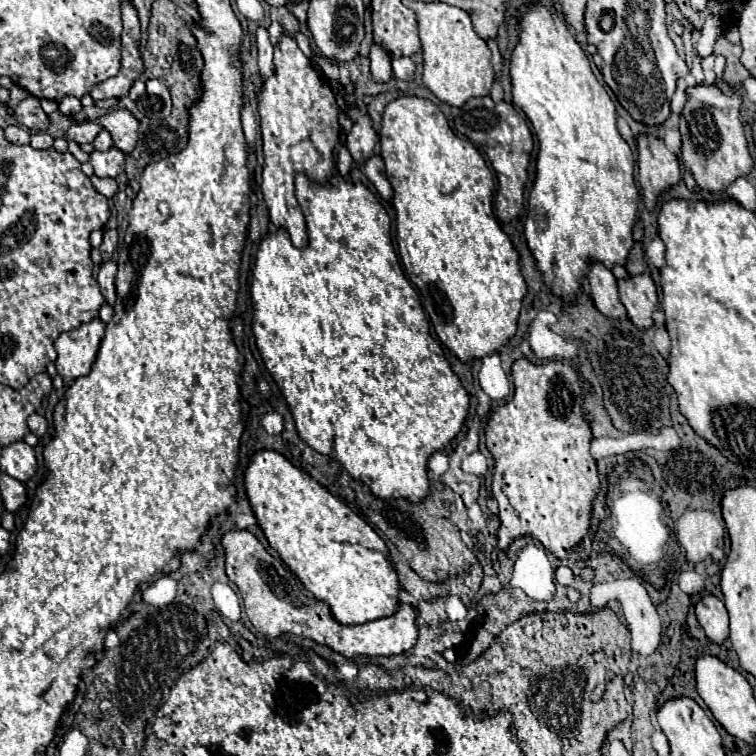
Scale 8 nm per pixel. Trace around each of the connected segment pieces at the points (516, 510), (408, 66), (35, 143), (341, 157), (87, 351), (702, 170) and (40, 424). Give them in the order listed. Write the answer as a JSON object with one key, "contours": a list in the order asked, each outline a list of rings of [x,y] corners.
{"contours":[[[[518,358],[512,366],[514,396],[508,404],[500,404],[486,428],[486,446],[494,456],[494,478],[492,496],[498,502],[498,546],[508,550],[514,538],[530,534],[542,542],[556,558],[566,558],[570,548],[574,548],[590,526],[592,500],[600,490],[596,460],[590,454],[590,420],[584,416],[584,396],[594,390],[582,380],[582,374],[574,362],[568,360],[544,360],[532,362],[528,358]]],[[[398,56],[398,58],[392,58],[392,70],[394,70],[394,76],[398,80],[408,82],[408,80],[412,80],[416,68],[414,68],[414,62],[408,56]]],[[[34,132],[30,146],[42,150],[42,148],[52,148],[52,142],[54,142],[54,138],[50,134],[46,134],[46,132]]],[[[344,144],[338,152],[338,163],[337,168],[342,176],[347,176],[352,168],[353,159],[347,149],[347,146]]],[[[94,318],[92,322],[80,324],[76,330],[64,332],[56,338],[56,370],[66,382],[72,382],[90,372],[104,336],[104,328],[106,324],[100,318]]],[[[696,84],[686,88],[688,100],[682,116],[688,122],[688,130],[682,132],[682,162],[694,174],[698,186],[708,192],[722,192],[738,176],[746,176],[752,170],[752,156],[748,152],[744,124],[740,120],[742,96],[722,92],[716,84]]],[[[32,414],[32,416],[28,416],[28,428],[30,428],[32,434],[36,434],[36,436],[40,438],[40,436],[46,434],[46,430],[48,430],[48,422],[46,422],[44,416],[40,416],[40,414]]]]}

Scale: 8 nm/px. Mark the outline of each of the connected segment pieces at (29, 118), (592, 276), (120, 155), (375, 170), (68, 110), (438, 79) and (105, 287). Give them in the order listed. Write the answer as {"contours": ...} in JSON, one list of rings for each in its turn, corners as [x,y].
{"contours":[[[[28,96],[22,102],[18,102],[12,114],[20,124],[28,126],[30,130],[44,130],[48,126],[48,116],[40,108],[40,100],[36,96]]],[[[590,262],[586,270],[586,280],[590,286],[590,296],[596,304],[596,308],[612,318],[624,318],[626,310],[620,302],[618,284],[610,268],[606,268],[602,262]]],[[[112,146],[106,152],[94,150],[90,154],[90,164],[94,166],[94,174],[96,176],[110,176],[116,178],[122,170],[124,170],[124,152],[118,150],[116,146]]],[[[372,156],[368,158],[368,162],[364,162],[364,166],[360,166],[360,172],[376,186],[376,190],[380,192],[380,196],[384,200],[390,200],[392,198],[392,186],[390,182],[386,180],[386,174],[384,174],[384,162],[380,156]]],[[[64,96],[58,104],[60,104],[60,112],[62,112],[62,114],[66,114],[66,116],[72,116],[72,114],[76,114],[76,112],[80,112],[80,110],[82,110],[80,100],[78,100],[78,98],[74,98],[74,96]]],[[[406,2],[406,4],[418,14],[420,40],[424,52],[422,78],[430,92],[450,106],[464,106],[466,100],[474,96],[488,96],[490,86],[494,82],[490,48],[486,46],[486,40],[482,40],[476,34],[468,12],[440,2],[438,4]]],[[[114,260],[102,262],[100,272],[98,272],[98,284],[100,284],[100,290],[102,290],[102,294],[104,294],[108,304],[114,304],[114,300],[116,300],[114,276],[116,276],[116,262]]]]}

